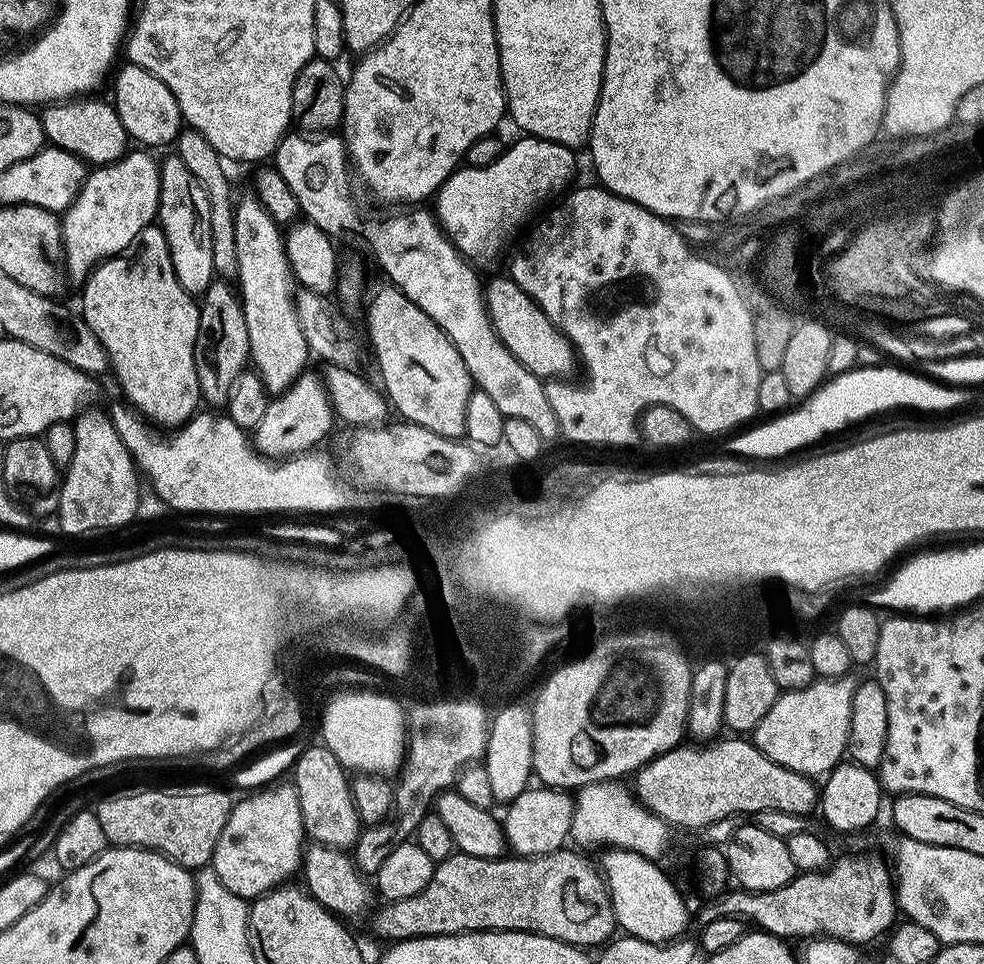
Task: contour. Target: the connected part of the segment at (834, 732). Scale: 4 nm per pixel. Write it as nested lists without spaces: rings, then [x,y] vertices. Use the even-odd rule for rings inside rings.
[[[817,679],[804,689],[781,691],[774,706],[758,722],[754,743],[775,764],[801,772],[803,776],[823,777],[845,759],[852,718],[852,699],[857,685],[851,679]]]

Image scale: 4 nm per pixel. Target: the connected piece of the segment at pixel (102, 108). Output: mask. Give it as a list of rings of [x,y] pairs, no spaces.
[[[72,98],[47,105],[42,113],[44,134],[49,145],[79,156],[85,165],[113,164],[129,151],[130,137],[111,103],[92,99],[96,98]]]

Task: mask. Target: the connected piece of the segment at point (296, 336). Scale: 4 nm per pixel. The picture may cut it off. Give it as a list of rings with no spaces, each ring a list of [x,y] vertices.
[[[260,199],[244,200],[241,204],[239,201],[235,209],[238,295],[244,306],[250,338],[250,360],[265,390],[269,394],[281,394],[302,375],[310,361],[308,339],[304,337],[300,315],[296,313],[292,267],[288,265],[281,225],[262,206]]]

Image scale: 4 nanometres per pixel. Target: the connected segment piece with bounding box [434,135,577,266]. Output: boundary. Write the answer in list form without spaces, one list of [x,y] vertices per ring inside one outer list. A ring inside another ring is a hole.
[[[525,135],[516,145],[505,147],[504,153],[490,166],[470,168],[461,166],[448,177],[434,197],[434,215],[452,245],[473,265],[492,264],[504,252],[504,247],[512,240],[512,235],[520,228],[523,220],[528,220],[555,192],[563,193],[569,187],[568,179],[576,172],[577,153],[558,142],[539,140],[537,136]]]

